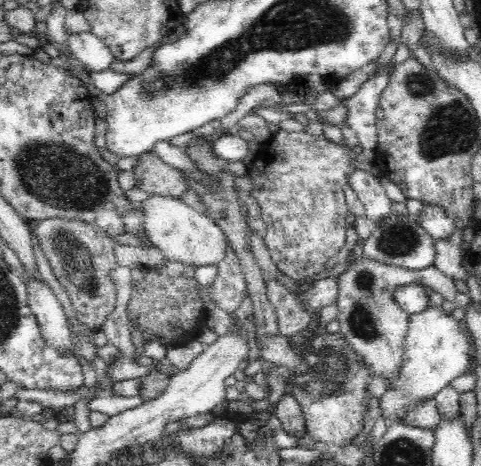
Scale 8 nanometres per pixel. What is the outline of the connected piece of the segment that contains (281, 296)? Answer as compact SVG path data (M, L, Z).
M265 279L267 300L270 301L276 317L278 329L282 337L299 339L297 333L306 330L311 315L306 312L295 298L295 295L276 280Z

